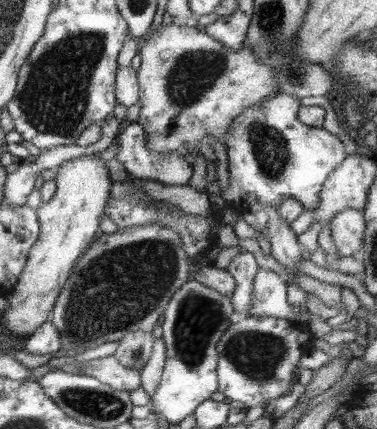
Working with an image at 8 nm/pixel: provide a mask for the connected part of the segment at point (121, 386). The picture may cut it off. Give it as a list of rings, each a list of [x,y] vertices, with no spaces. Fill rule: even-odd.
[[[114,356],[97,358],[83,363],[83,375],[95,377],[120,391],[134,391],[141,386],[141,373],[128,369]]]

